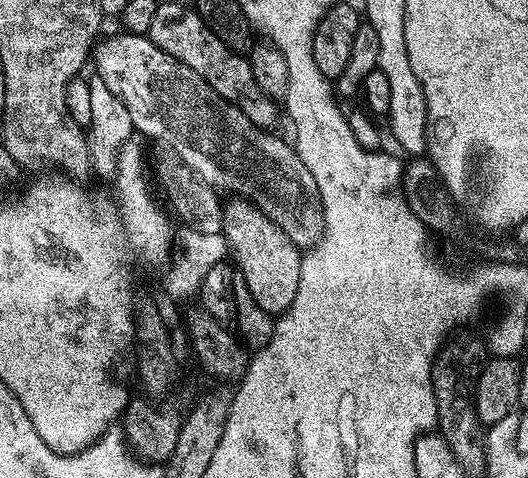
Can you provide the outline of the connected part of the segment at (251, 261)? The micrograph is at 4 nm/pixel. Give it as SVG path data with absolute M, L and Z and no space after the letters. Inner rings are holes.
M252 202L228 204L224 214L224 236L228 239L231 259L235 267L246 278L246 286L254 300L269 314L284 314L298 294L300 281L301 249L265 212Z

